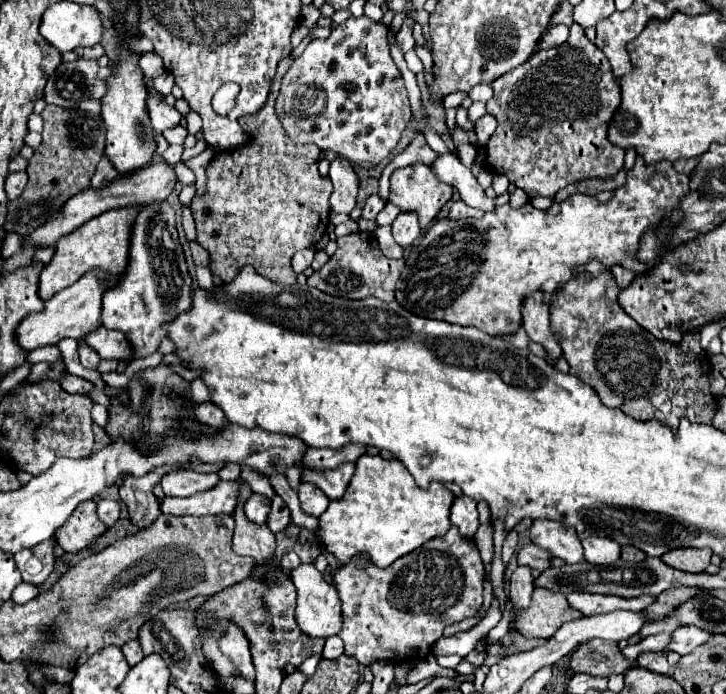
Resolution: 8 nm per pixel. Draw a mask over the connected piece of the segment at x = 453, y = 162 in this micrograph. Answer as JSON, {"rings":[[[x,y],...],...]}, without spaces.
{"rings":[[[454,153],[450,155],[438,155],[438,159],[432,163],[432,171],[434,175],[452,185],[454,191],[458,191],[460,199],[468,205],[468,207],[474,207],[474,209],[480,209],[480,211],[494,211],[496,207],[496,201],[489,197],[486,197],[484,189],[480,186],[476,177],[470,173],[468,167],[464,167],[458,157]]]}

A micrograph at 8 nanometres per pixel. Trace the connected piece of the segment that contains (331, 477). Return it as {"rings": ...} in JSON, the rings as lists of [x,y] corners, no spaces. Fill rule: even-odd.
{"rings":[[[344,463],[344,465],[338,465],[336,469],[328,469],[328,471],[314,471],[314,469],[304,467],[300,481],[320,487],[326,493],[326,497],[334,501],[344,495],[352,475],[354,475],[354,463]]]}

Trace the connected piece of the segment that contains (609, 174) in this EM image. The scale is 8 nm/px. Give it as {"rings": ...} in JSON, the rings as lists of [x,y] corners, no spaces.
{"rings":[[[580,25],[570,27],[570,37],[556,49],[542,49],[524,67],[516,67],[492,83],[494,97],[486,103],[498,127],[486,143],[486,165],[492,173],[506,175],[510,183],[534,197],[554,197],[556,191],[584,179],[612,179],[624,165],[624,151],[608,143],[608,123],[620,105],[620,87],[606,55],[586,39]]]}

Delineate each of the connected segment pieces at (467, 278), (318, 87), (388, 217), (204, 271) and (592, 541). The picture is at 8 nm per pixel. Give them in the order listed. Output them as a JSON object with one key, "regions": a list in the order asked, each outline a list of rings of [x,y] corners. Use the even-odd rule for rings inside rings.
{"regions":[[[[636,159],[634,167],[628,171],[626,185],[620,187],[608,203],[598,203],[596,197],[588,195],[572,195],[562,203],[554,203],[548,211],[540,211],[530,203],[512,209],[506,203],[478,221],[468,219],[460,221],[460,225],[458,219],[436,221],[426,231],[420,245],[406,257],[406,269],[396,283],[396,301],[418,317],[468,325],[492,337],[500,337],[514,335],[520,329],[520,305],[532,291],[544,291],[544,301],[550,303],[550,299],[562,291],[566,281],[572,279],[572,273],[588,263],[588,259],[600,259],[608,269],[612,265],[622,265],[634,273],[644,273],[644,267],[636,263],[636,243],[640,241],[640,235],[660,219],[660,215],[668,215],[668,211],[676,207],[680,195],[688,193],[688,177],[674,171],[670,161],[654,165],[642,161],[644,159]]],[[[350,17],[342,25],[336,25],[328,39],[314,39],[284,75],[276,99],[276,113],[292,141],[302,145],[312,143],[322,151],[332,151],[364,169],[376,167],[396,147],[412,115],[402,75],[390,57],[388,29],[368,17]]],[[[386,203],[386,207],[382,209],[382,213],[376,217],[376,223],[378,225],[390,225],[398,217],[398,213],[400,213],[400,209],[394,203]]],[[[196,267],[196,281],[204,291],[210,291],[214,287],[212,283],[212,273],[210,267]]],[[[590,537],[582,539],[584,559],[592,565],[608,567],[620,559],[620,545],[608,537]]]]}

